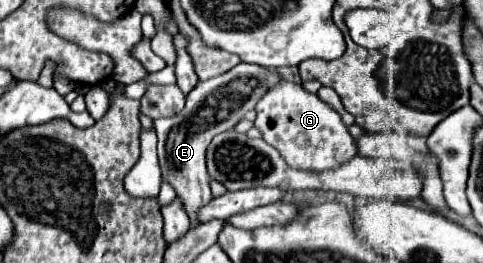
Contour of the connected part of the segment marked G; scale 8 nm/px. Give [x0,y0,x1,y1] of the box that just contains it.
[255,79,357,169]

